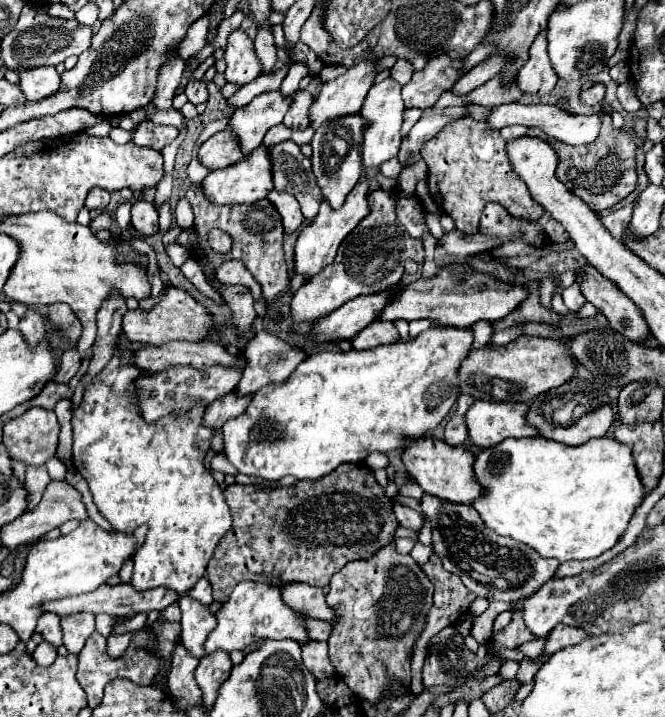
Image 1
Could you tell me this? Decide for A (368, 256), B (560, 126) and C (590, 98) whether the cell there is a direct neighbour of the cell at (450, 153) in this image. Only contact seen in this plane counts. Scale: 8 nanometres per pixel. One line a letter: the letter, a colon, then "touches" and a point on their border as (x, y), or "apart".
A: apart
B: touches (490, 126)
C: apart

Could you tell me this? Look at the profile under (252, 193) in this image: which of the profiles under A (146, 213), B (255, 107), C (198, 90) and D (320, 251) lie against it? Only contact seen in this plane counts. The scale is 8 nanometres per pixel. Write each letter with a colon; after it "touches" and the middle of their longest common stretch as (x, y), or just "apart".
A: apart
B: touches (253, 149)
C: apart
D: apart

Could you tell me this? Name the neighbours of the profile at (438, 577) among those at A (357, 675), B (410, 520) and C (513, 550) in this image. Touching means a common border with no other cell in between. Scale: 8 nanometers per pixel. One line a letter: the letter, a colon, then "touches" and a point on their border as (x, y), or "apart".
A: touches (425, 622)
B: apart
C: touches (453, 574)

